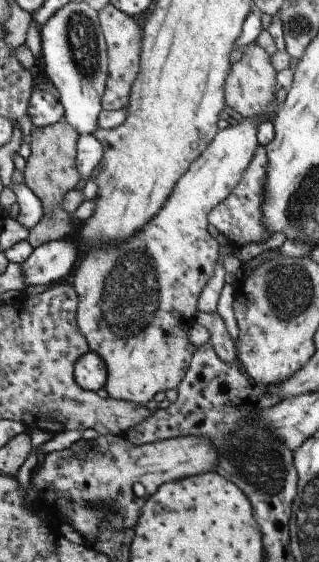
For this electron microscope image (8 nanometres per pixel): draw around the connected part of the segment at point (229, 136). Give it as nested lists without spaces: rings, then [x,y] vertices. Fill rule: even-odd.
[[[284,87],[276,89],[274,101],[270,105],[272,117],[246,117],[236,125],[222,124],[214,139],[208,142],[204,151],[194,158],[186,173],[178,179],[162,209],[140,229],[136,237],[110,251],[107,246],[80,255],[71,285],[77,296],[75,323],[88,350],[95,352],[104,361],[107,379],[103,389],[108,397],[142,406],[151,401],[158,391],[164,393],[168,389],[177,389],[178,382],[190,365],[195,347],[188,341],[188,329],[195,323],[197,299],[212,277],[218,259],[218,243],[206,231],[208,212],[224,201],[240,181],[254,157],[254,149],[258,147],[256,123],[272,121],[280,109],[278,104],[284,101],[286,94]]]

